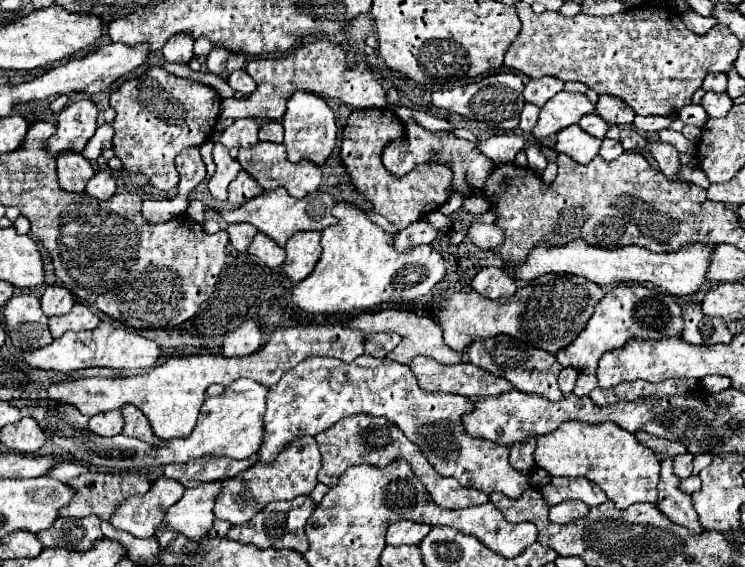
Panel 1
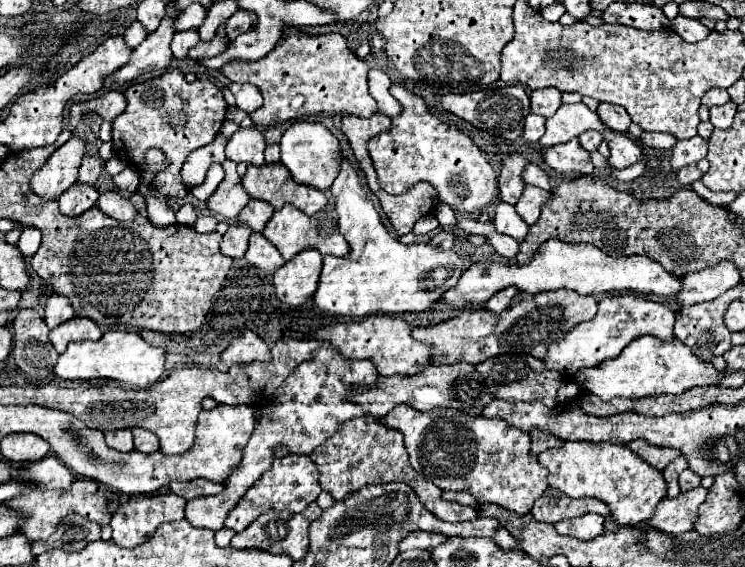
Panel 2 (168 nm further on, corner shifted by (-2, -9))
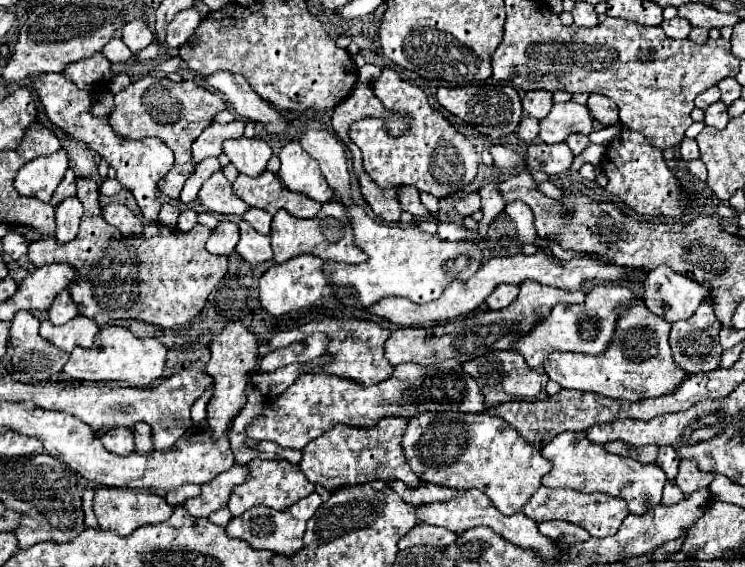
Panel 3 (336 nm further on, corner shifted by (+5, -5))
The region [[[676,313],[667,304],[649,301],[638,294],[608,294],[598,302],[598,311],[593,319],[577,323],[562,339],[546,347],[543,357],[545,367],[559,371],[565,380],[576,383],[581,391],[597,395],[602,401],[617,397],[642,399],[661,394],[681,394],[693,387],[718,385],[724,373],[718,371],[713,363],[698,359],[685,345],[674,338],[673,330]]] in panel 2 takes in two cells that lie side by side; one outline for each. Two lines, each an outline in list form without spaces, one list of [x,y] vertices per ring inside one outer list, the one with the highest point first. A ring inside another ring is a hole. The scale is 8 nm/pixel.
[[[634,293],[608,294],[598,302],[598,311],[593,319],[577,323],[569,332],[566,332],[565,336],[562,336],[562,339],[546,347],[545,357],[542,361],[544,361],[547,369],[559,371],[565,380],[569,380],[572,375],[576,375],[577,371],[596,367],[599,363],[609,359],[616,359],[630,341],[641,337],[641,335],[653,335],[661,341],[671,340],[671,338],[674,338],[675,320],[676,313],[669,309],[667,304],[649,301],[649,299],[643,299],[643,297]]]
[[[641,335],[633,339],[621,351],[616,359],[588,367],[571,376],[581,391],[597,395],[602,401],[611,401],[617,397],[624,399],[642,399],[661,394],[681,394],[693,387],[718,385],[724,373],[718,371],[713,363],[698,359],[693,352],[677,338],[661,341],[653,335]]]

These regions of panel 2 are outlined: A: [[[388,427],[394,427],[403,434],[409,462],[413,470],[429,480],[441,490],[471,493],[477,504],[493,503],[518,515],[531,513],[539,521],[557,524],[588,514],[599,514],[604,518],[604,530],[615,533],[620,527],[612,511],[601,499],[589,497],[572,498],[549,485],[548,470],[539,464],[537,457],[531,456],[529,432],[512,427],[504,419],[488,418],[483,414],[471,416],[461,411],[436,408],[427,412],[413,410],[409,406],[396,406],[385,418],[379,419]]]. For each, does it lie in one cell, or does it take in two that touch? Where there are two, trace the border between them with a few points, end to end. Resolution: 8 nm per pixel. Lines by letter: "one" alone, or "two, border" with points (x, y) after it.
A: two, border (550, 486), (532, 504), (531, 512)

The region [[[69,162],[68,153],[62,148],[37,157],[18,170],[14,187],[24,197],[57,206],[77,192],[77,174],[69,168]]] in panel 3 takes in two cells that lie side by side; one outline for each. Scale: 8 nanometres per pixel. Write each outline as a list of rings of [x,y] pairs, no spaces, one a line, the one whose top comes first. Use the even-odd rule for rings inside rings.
[[[62,148],[55,153],[37,157],[18,170],[14,187],[24,197],[49,203],[69,169],[69,162],[68,153]]]
[[[69,168],[62,182],[58,184],[56,191],[54,191],[52,200],[49,201],[50,205],[57,206],[58,203],[61,203],[63,199],[70,198],[71,196],[75,196],[77,192],[77,174],[74,173],[74,170]]]

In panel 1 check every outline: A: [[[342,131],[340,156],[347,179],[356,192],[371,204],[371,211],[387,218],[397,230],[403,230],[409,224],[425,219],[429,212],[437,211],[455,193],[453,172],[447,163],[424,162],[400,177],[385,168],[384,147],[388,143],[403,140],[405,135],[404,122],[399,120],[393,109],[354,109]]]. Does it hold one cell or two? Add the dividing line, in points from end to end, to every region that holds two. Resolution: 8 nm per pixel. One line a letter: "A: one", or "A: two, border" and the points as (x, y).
A: one

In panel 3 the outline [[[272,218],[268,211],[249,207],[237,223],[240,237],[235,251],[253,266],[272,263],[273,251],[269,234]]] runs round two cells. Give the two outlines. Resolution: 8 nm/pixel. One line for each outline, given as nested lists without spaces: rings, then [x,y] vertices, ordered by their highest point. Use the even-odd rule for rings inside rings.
[[[249,207],[240,219],[246,221],[254,230],[269,234],[273,216],[263,209],[257,207]]]
[[[241,219],[237,225],[239,225],[240,237],[235,251],[253,266],[272,263],[273,251],[270,234],[262,234],[254,230]]]

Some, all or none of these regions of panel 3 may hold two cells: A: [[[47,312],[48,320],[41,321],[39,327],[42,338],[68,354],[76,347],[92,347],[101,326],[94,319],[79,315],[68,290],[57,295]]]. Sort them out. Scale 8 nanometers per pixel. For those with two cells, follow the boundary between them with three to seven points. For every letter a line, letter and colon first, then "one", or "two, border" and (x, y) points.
A: two, border (78, 315), (76, 314), (62, 324), (54, 324), (48, 320)

